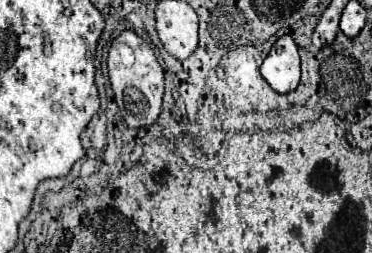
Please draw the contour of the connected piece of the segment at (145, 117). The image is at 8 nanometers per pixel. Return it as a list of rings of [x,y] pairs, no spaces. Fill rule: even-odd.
[[[122,31],[108,51],[108,77],[114,91],[114,99],[128,127],[152,125],[162,109],[164,95],[164,71],[154,55],[152,45],[148,45],[134,31]]]

